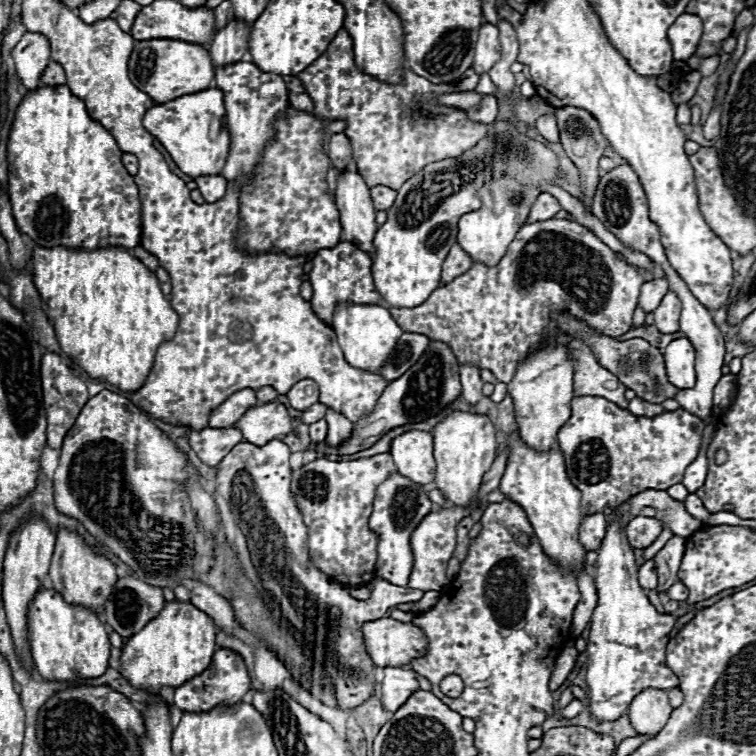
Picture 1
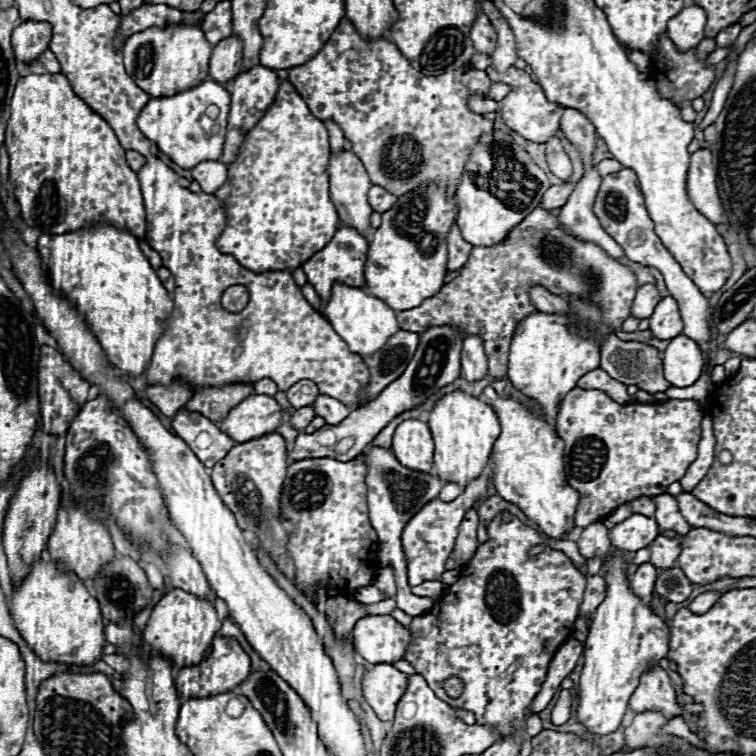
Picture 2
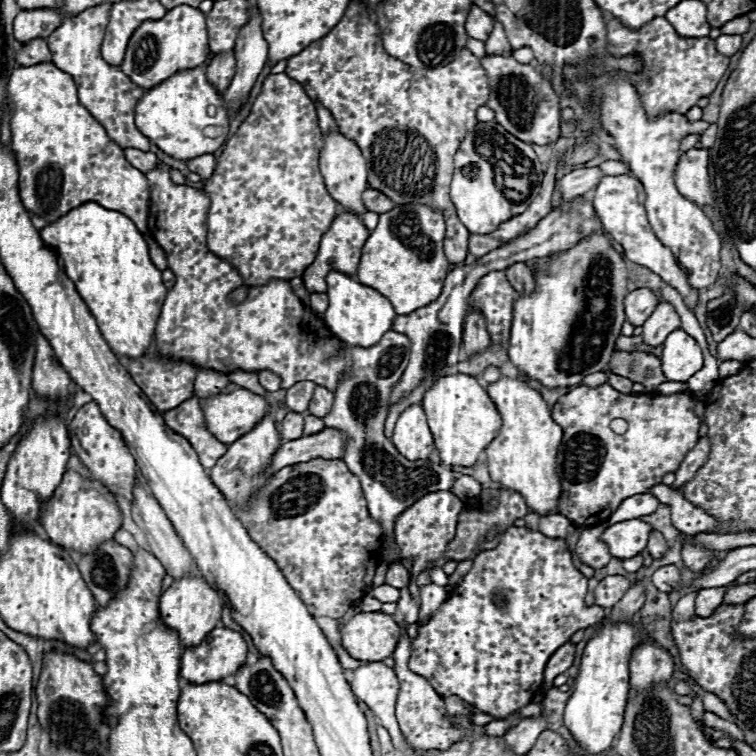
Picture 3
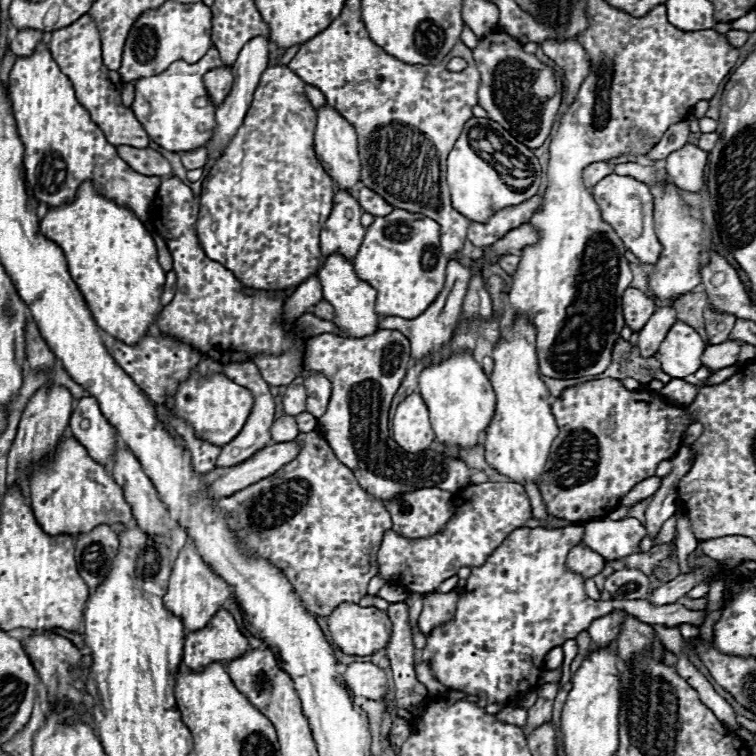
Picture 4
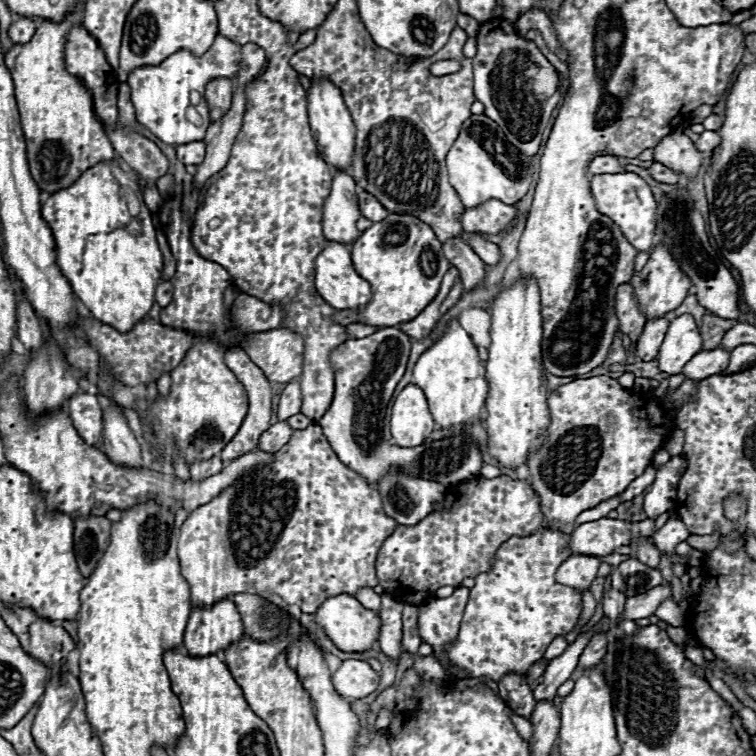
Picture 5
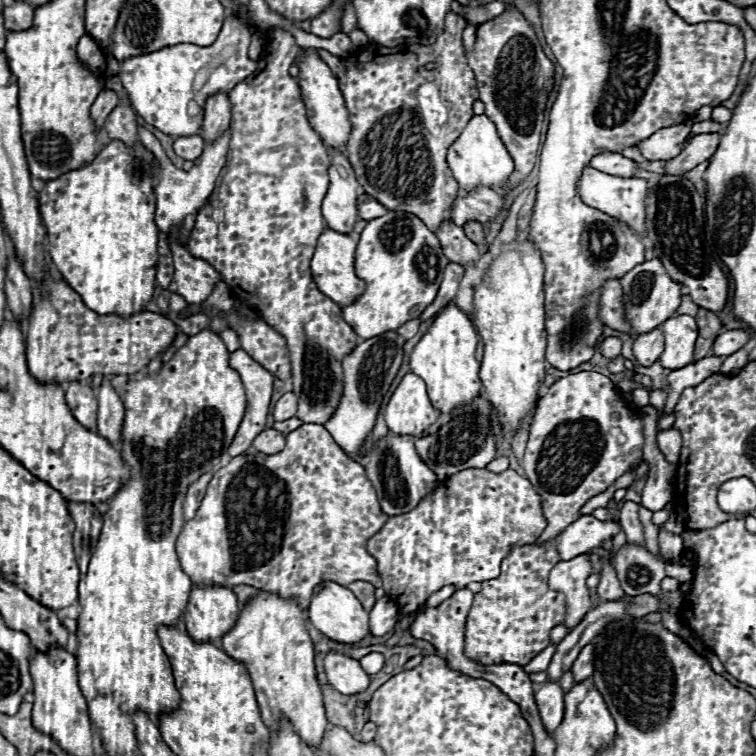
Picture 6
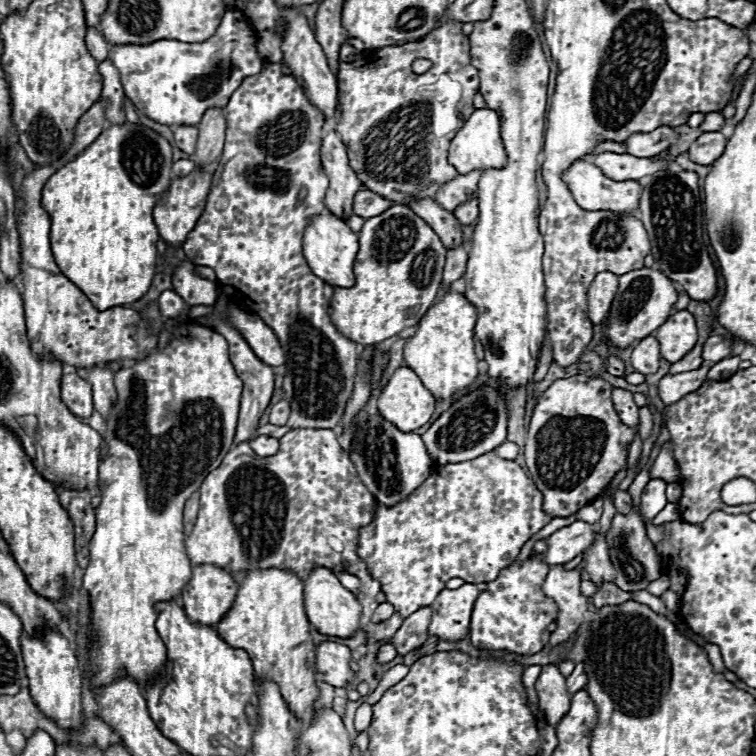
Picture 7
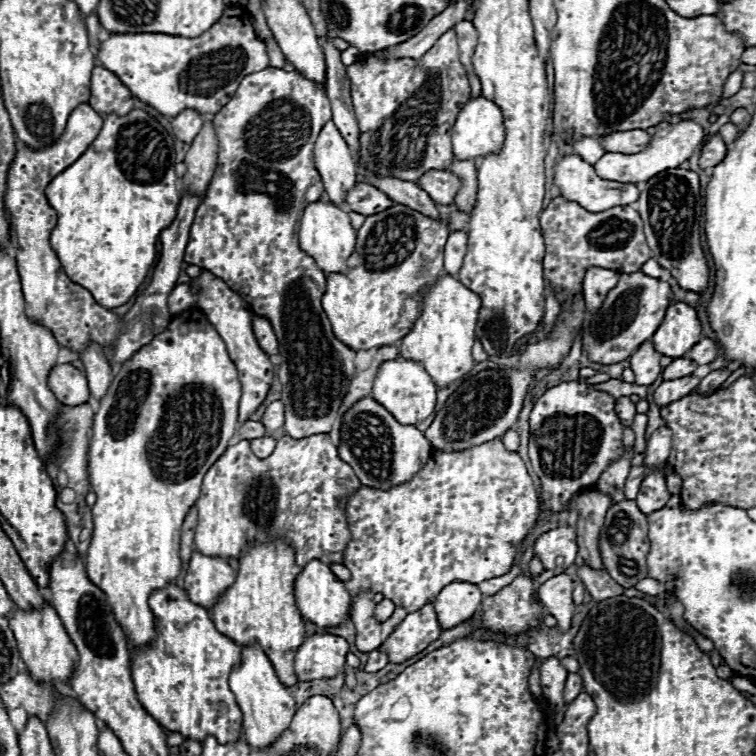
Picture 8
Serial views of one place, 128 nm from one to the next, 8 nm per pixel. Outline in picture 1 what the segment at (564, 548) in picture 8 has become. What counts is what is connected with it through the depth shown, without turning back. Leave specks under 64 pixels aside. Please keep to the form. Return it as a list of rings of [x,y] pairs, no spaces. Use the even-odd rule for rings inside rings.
[[[636,516],[626,524],[624,532],[632,548],[648,548],[662,532],[662,524],[656,518]]]

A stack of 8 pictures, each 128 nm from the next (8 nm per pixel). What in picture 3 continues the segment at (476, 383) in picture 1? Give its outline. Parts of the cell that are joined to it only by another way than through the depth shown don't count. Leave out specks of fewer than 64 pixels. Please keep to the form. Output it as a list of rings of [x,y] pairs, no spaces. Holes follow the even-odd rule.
[[[470,310],[464,318],[464,334],[462,334],[464,346],[468,356],[486,350],[486,346],[490,344],[490,334],[486,330],[486,318],[482,312],[478,310]]]

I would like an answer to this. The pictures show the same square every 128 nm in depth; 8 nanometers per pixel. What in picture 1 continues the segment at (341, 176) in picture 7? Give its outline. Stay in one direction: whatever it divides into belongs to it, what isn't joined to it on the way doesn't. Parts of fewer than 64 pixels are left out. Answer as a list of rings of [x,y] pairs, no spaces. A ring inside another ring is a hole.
[[[340,240],[334,248],[322,248],[312,258],[312,270],[308,272],[308,280],[312,282],[314,296],[312,296],[312,308],[324,320],[330,324],[332,312],[338,302],[354,302],[354,304],[382,304],[382,298],[378,296],[374,288],[374,280],[370,274],[372,258],[352,242]]]

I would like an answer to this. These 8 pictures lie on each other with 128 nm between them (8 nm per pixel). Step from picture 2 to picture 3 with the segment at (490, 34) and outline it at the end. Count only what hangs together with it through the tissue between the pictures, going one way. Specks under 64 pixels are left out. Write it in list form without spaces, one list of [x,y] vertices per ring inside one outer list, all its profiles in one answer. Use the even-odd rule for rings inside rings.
[[[472,4],[470,12],[468,12],[468,18],[466,18],[466,32],[468,32],[468,36],[486,42],[490,32],[492,32],[492,26],[494,26],[492,16],[488,12],[484,12],[482,8],[478,8],[476,4]]]

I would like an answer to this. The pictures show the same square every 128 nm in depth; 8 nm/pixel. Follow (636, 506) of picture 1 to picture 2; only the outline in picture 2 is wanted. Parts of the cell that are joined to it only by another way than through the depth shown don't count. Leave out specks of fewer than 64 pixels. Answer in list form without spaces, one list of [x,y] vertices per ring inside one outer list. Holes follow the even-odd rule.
[[[662,494],[654,498],[656,502],[656,522],[660,526],[660,530],[676,530],[678,534],[682,532],[690,532],[690,526],[686,524],[686,520],[682,520],[680,512],[678,512],[678,502],[670,496],[670,494]],[[622,504],[622,508],[616,508],[616,510],[604,520],[604,524],[606,524],[608,528],[612,528],[614,524],[620,524],[622,520],[626,520],[630,514],[632,514],[632,512],[630,512],[630,504]]]

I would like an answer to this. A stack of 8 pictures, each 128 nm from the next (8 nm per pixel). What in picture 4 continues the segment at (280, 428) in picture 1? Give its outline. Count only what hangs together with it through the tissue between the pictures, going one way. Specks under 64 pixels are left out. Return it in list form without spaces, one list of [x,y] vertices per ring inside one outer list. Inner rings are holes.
[[[192,368],[190,376],[178,386],[176,390],[176,402],[172,408],[172,414],[176,418],[182,418],[194,428],[196,438],[202,438],[214,446],[228,444],[244,426],[246,418],[250,416],[254,398],[244,388],[226,378],[224,374],[208,374],[202,376],[196,368]]]

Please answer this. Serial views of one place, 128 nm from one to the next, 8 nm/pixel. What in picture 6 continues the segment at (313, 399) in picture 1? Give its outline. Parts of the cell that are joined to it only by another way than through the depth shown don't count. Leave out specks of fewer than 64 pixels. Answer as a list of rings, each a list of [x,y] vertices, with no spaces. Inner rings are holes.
[[[286,392],[286,394],[276,402],[276,406],[274,406],[274,418],[276,418],[278,422],[292,418],[294,412],[296,412],[296,406],[298,406],[298,398],[296,398],[292,392]]]

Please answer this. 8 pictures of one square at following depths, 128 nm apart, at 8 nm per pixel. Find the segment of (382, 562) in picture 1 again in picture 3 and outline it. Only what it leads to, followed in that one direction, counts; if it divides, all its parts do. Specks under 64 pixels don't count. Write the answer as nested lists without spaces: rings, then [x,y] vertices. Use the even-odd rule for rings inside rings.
[[[390,330],[378,344],[370,348],[358,348],[346,342],[340,342],[340,348],[350,356],[352,364],[336,388],[330,414],[322,420],[326,428],[336,428],[344,434],[346,446],[342,458],[350,472],[360,478],[370,516],[382,522],[384,536],[392,538],[396,516],[426,492],[452,490],[456,474],[454,470],[444,468],[432,460],[406,460],[384,436],[384,420],[388,416],[392,390],[410,360],[410,340],[404,334]],[[408,588],[402,590],[402,596],[398,600],[398,606],[396,606],[396,612],[392,614],[392,618],[398,622],[398,626],[402,630],[406,630],[410,624],[414,624],[418,620],[418,612],[420,608],[416,606],[416,602],[410,598],[408,594]]]

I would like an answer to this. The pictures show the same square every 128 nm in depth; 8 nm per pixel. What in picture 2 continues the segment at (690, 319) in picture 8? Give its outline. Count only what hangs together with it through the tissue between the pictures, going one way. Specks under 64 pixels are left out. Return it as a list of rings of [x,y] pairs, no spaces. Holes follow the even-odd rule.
[[[678,334],[670,340],[668,348],[661,352],[661,359],[666,380],[678,388],[694,384],[704,368],[700,346],[684,334]]]

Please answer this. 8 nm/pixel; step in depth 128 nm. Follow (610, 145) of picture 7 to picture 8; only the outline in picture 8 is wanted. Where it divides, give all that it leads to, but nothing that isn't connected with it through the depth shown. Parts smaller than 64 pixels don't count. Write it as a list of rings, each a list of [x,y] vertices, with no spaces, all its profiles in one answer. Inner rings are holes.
[[[582,136],[582,138],[576,138],[576,140],[570,140],[570,146],[572,146],[572,152],[578,154],[588,164],[596,164],[606,154],[606,150],[598,144],[598,140],[590,138],[590,136]]]

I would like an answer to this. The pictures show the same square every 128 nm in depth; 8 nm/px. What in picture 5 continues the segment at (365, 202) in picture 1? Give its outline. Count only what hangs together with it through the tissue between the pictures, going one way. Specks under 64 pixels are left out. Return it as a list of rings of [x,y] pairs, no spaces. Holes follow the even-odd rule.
[[[326,78],[320,80],[312,80],[312,86],[308,90],[308,116],[310,116],[310,128],[312,128],[312,136],[318,144],[318,150],[322,154],[322,158],[332,164],[334,168],[342,168],[348,170],[352,164],[352,156],[354,156],[354,122],[352,116],[342,100],[342,92]]]

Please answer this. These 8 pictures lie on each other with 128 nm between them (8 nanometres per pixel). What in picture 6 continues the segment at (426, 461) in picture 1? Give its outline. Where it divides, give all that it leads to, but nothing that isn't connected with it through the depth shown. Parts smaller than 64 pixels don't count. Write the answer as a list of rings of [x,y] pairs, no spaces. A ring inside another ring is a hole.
[[[412,372],[402,378],[384,406],[386,426],[390,432],[400,436],[422,434],[428,426],[434,424],[438,416],[440,412],[430,404],[424,380]]]

